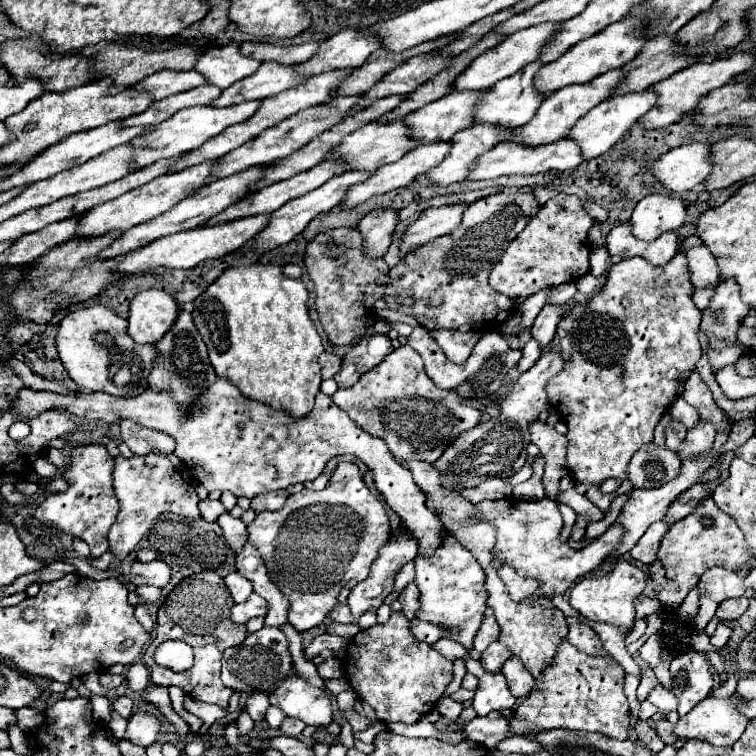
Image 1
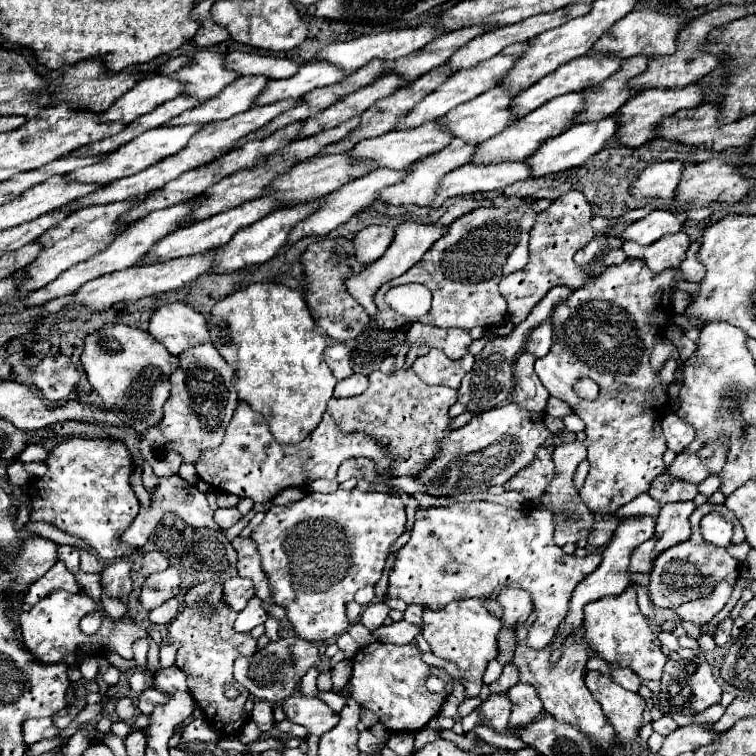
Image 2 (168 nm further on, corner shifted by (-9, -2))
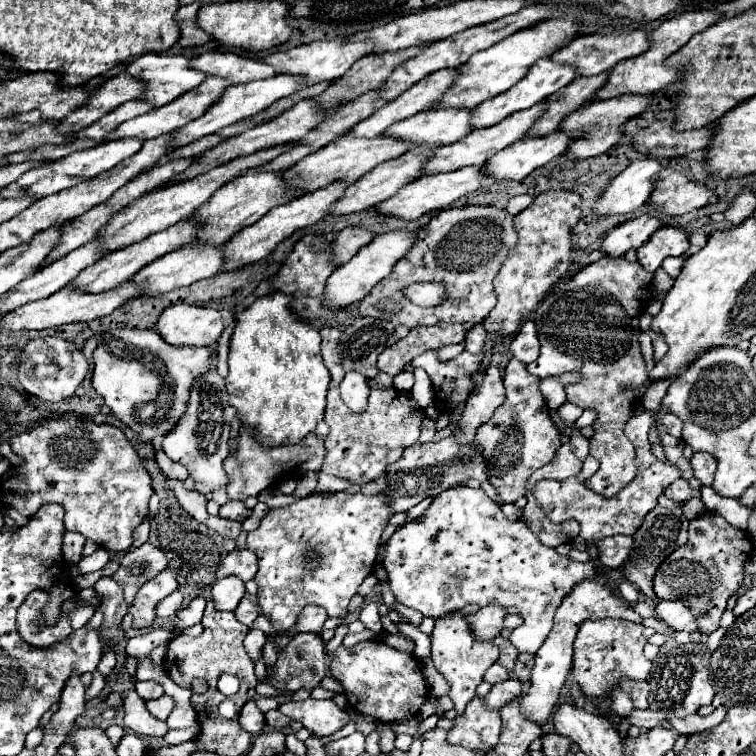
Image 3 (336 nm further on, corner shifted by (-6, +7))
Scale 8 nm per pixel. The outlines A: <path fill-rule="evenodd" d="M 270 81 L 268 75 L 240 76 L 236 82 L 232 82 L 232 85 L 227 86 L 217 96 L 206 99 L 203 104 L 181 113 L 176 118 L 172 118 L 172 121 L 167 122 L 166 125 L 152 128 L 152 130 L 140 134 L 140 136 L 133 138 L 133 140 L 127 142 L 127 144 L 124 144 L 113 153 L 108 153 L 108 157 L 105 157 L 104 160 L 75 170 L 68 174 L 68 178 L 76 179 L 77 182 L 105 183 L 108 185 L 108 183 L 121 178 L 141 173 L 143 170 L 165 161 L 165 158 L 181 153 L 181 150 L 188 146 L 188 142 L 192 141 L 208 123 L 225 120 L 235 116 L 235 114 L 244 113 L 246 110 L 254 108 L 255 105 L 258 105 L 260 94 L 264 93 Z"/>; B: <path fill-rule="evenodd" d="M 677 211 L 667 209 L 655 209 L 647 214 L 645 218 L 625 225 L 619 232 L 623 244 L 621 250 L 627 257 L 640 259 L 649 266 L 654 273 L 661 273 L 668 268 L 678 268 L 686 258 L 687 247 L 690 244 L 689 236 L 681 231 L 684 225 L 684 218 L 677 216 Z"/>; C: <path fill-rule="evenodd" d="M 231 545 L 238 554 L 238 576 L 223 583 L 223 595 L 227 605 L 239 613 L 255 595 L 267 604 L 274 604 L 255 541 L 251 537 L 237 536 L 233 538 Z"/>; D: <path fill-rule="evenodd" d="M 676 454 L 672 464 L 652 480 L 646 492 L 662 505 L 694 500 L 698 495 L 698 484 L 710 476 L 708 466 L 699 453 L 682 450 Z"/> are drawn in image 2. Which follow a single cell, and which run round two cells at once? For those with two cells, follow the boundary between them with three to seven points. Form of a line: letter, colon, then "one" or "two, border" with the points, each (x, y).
A: two, border (206, 124), (204, 122), (182, 122), (180, 124), (166, 125)
B: two, border (680, 231), (665, 234), (646, 245), (631, 240), (623, 241)
C: two, border (238, 575), (248, 577), (252, 581), (255, 594)
D: two, border (666, 468), (672, 476), (697, 485)

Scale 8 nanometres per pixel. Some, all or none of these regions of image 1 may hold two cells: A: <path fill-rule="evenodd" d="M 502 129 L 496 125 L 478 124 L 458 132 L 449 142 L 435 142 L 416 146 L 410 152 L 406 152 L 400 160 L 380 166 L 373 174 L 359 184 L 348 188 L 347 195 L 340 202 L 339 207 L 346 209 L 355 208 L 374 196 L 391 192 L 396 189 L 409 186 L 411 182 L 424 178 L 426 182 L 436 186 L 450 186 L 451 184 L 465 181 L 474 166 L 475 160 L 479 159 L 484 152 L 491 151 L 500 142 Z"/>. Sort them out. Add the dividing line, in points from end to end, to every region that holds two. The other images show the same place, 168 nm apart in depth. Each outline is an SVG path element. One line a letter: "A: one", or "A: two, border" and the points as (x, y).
A: two, border (451, 141), (450, 149), (444, 156), (444, 159), (432, 167), (424, 177)

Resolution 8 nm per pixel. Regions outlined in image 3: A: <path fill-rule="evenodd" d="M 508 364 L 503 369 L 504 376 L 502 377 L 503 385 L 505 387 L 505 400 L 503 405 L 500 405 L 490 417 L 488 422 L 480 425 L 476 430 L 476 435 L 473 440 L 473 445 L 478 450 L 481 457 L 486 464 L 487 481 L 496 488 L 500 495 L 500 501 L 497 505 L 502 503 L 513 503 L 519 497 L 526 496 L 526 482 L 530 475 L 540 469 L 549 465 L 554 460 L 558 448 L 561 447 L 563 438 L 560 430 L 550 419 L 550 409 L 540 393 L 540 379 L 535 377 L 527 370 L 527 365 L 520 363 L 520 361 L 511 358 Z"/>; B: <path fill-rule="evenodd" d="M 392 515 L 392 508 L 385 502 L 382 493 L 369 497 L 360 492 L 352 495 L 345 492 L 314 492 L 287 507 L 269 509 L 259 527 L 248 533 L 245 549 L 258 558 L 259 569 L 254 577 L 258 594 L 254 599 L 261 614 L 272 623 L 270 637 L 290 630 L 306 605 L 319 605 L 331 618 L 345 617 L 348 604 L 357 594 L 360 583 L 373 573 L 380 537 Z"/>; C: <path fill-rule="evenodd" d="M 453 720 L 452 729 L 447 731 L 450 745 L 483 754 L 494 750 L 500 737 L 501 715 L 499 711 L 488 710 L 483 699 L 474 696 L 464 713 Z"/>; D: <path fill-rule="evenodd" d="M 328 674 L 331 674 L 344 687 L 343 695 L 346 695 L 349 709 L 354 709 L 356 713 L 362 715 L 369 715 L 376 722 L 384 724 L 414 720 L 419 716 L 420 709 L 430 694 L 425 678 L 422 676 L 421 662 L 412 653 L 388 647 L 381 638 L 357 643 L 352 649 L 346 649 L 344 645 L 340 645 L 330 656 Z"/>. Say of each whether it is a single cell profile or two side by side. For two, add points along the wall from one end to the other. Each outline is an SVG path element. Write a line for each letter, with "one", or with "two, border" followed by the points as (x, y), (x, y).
A: one
B: one
C: one
D: one

